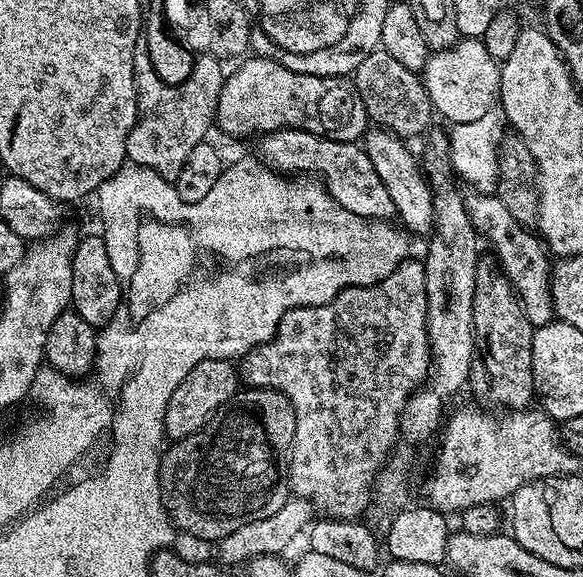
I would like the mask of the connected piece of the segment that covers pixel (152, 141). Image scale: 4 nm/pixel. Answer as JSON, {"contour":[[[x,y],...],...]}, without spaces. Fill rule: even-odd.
{"contour":[[[146,52],[139,53],[134,59],[134,85],[138,88],[138,99],[148,100],[149,110],[158,111],[158,115],[152,119],[139,117],[135,122],[133,130],[126,137],[126,157],[131,163],[152,167],[156,173],[167,180],[177,179],[178,173],[181,172],[178,163],[186,162],[183,155],[187,155],[188,150],[196,148],[196,144],[201,142],[199,135],[211,133],[212,127],[208,125],[207,119],[216,118],[216,115],[211,112],[211,105],[218,102],[208,96],[207,90],[193,91],[194,106],[186,110],[185,97],[175,96],[158,83],[158,75],[153,70]],[[153,154],[169,158],[169,162],[154,163]]]}

